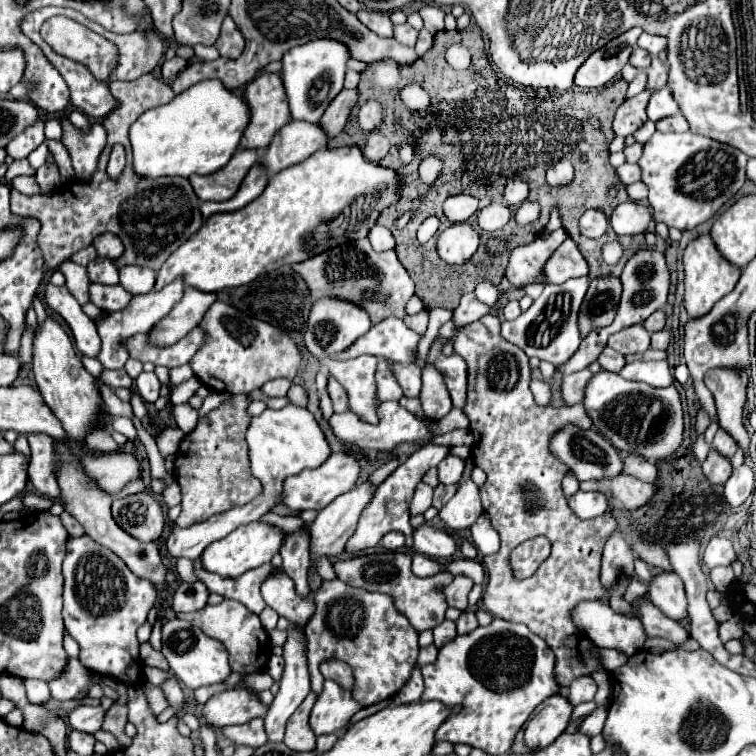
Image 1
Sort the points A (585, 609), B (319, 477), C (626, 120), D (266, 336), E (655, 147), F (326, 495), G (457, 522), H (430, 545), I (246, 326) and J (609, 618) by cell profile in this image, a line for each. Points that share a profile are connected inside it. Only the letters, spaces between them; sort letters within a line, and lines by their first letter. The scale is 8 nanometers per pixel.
A J
B F
C
D I
E
G
H

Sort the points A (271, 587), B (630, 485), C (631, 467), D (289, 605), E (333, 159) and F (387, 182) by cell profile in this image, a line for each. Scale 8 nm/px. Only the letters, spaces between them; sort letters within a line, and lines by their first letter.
A D
B
C
E F

